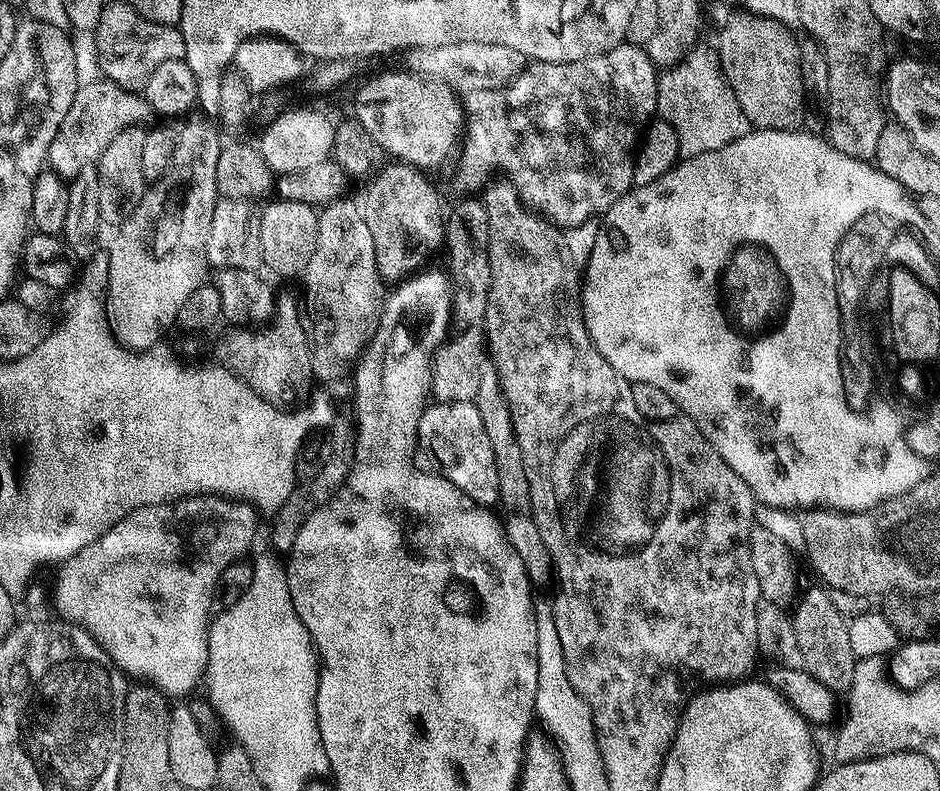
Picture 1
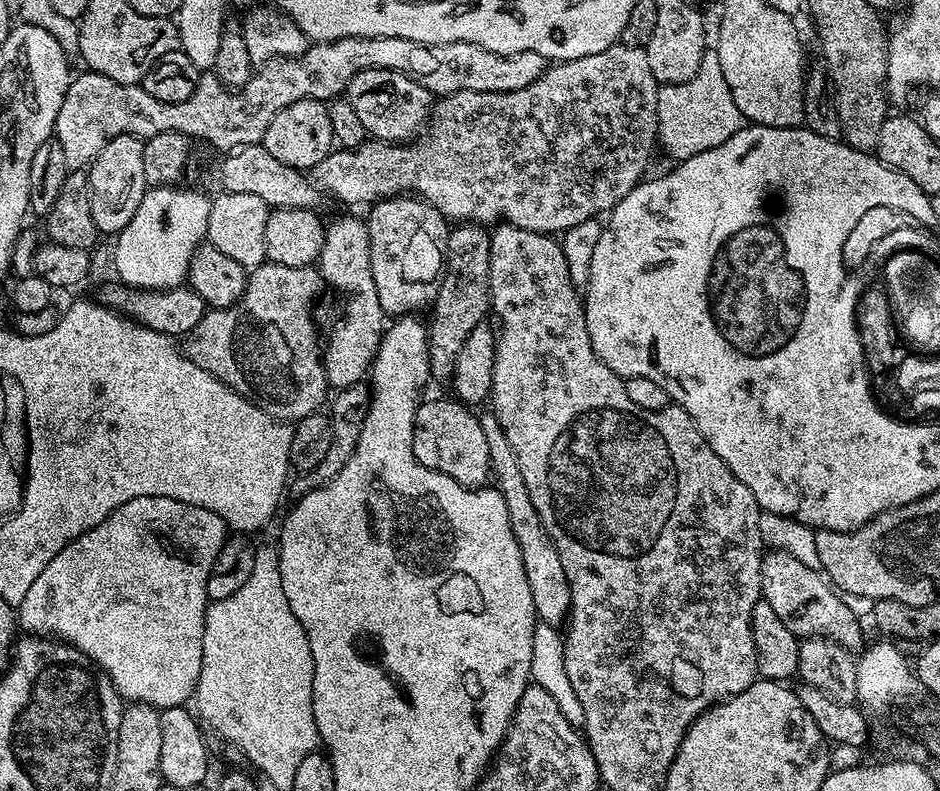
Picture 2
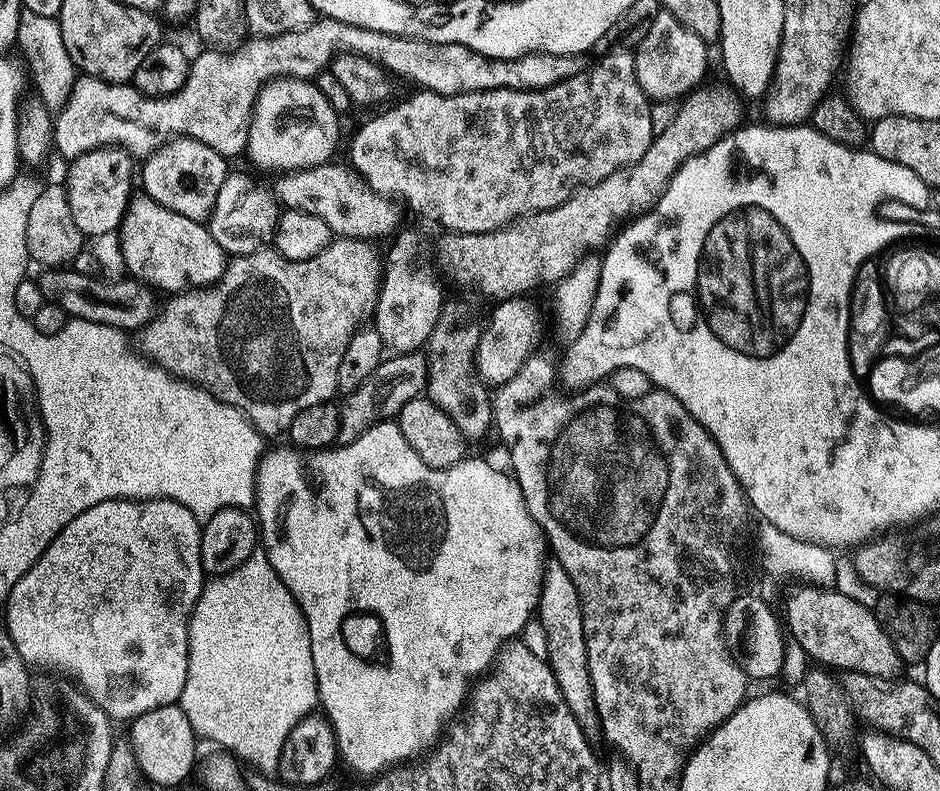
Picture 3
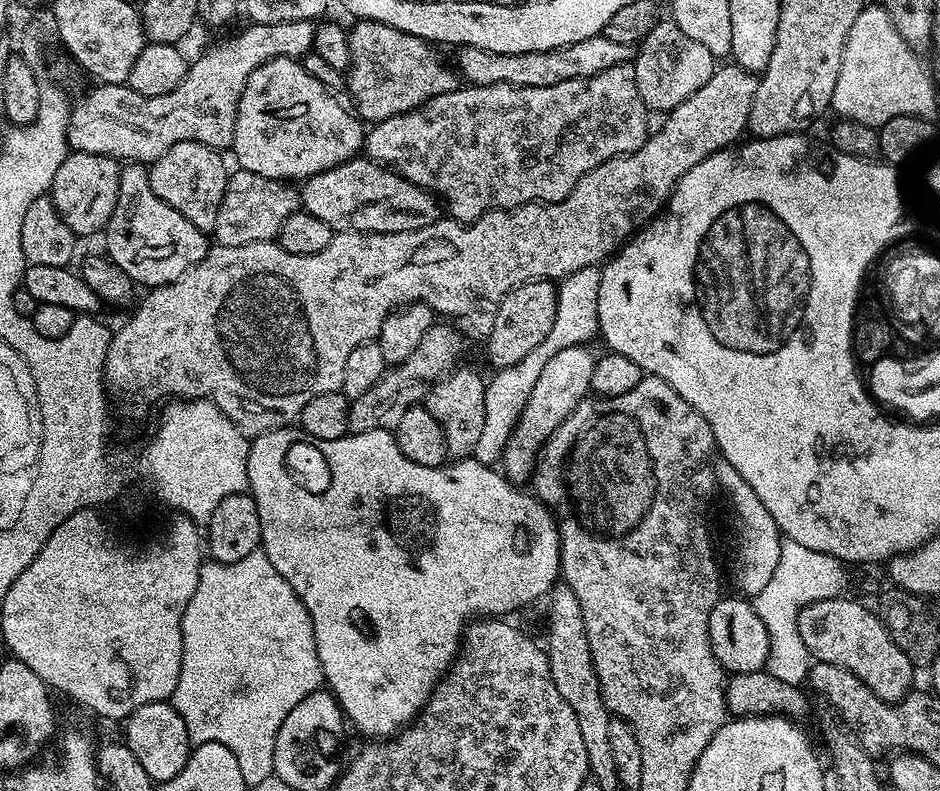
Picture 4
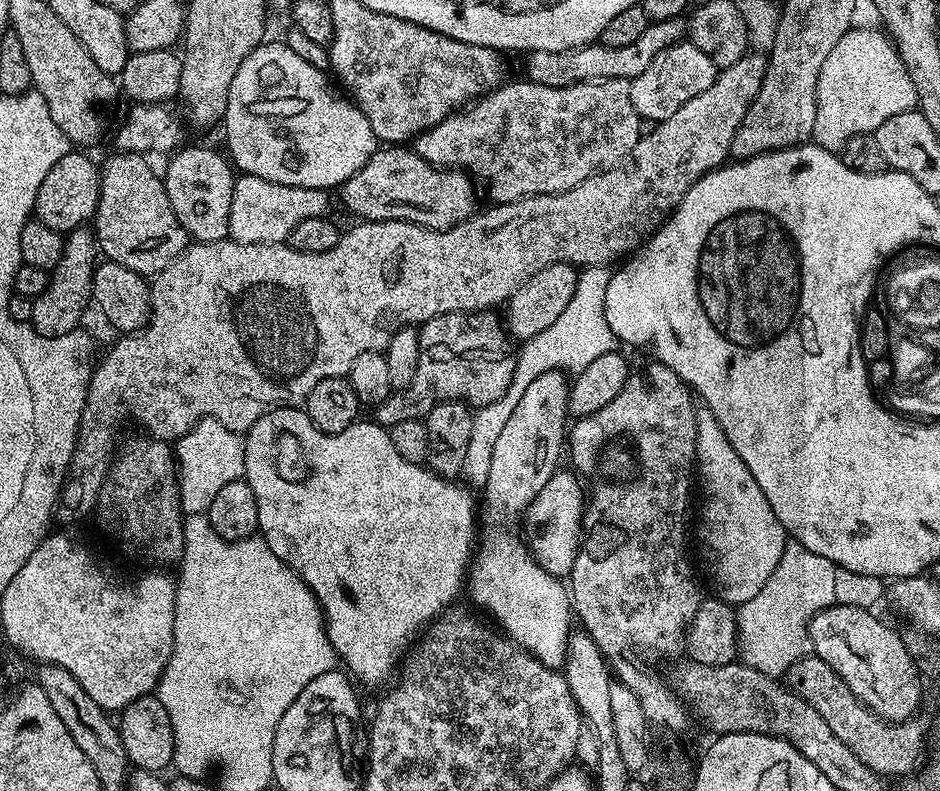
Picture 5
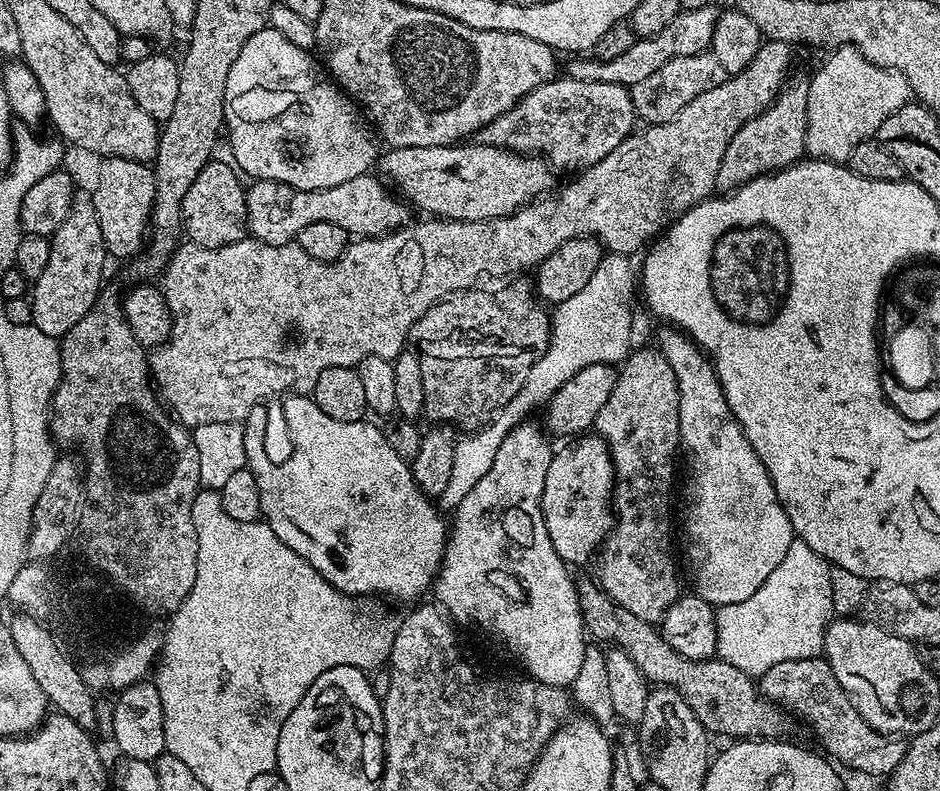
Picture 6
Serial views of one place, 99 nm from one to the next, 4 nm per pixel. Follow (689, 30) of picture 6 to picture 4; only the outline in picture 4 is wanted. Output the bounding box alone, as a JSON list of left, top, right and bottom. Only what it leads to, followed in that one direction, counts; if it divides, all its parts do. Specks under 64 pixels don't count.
[455,34,634,88]

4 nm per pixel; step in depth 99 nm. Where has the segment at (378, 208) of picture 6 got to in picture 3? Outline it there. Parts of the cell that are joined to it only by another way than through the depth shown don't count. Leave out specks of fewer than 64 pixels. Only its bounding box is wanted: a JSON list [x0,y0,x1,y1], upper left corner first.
[206,171,282,257]

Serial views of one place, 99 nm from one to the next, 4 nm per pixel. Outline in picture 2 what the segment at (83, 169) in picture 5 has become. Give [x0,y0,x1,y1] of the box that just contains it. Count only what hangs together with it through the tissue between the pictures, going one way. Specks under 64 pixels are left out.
[88,135,148,236]

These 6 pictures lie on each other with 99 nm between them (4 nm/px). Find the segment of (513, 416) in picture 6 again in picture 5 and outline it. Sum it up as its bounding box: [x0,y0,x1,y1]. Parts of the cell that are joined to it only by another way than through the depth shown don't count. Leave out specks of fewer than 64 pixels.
[462,266,617,489]

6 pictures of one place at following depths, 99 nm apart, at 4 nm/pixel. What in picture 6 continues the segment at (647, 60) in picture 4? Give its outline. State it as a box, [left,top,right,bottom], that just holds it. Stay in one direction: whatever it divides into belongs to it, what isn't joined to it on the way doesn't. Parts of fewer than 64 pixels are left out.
[631,52,726,125]

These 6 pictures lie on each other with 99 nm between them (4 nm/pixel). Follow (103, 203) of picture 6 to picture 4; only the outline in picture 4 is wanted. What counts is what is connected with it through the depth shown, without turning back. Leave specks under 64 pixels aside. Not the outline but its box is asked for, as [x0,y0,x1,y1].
[103,162,210,290]

